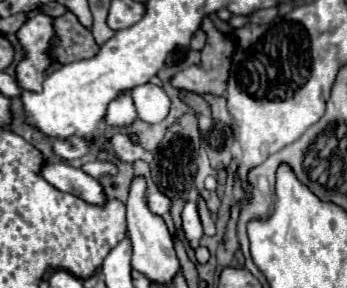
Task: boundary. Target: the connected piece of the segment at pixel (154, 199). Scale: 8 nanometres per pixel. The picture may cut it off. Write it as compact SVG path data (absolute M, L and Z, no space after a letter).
M154 192L154 194L148 194L148 206L150 206L150 210L154 214L162 216L164 212L170 212L172 200L166 194L162 194L162 192Z

